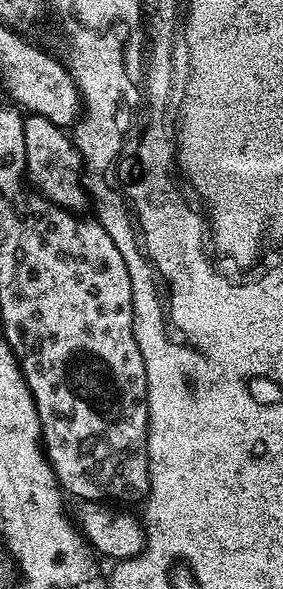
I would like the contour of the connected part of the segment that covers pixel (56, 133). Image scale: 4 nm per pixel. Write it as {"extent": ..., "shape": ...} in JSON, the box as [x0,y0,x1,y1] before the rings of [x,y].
{"extent":[23,114,89,213],"shape":[[[28,114],[23,120],[25,127],[25,161],[27,162],[26,178],[30,186],[38,194],[50,203],[55,203],[58,207],[66,207],[68,211],[76,213],[82,212],[83,206],[88,206],[89,196],[85,190],[84,180],[81,178],[83,171],[83,159],[75,147],[75,140],[64,128],[53,125],[53,121],[45,121],[45,117]]]}

